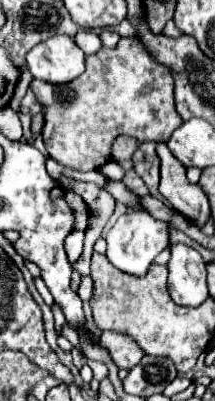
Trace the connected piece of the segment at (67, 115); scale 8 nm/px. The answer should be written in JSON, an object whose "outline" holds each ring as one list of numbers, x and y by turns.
{"outline":[[121,38,117,48,101,48,97,54,87,56,87,68,69,84,49,84,43,80,32,79,31,89,37,102,43,108,43,130,41,138,53,160,71,166,75,170,95,170,101,168,111,156,111,144,117,136,131,136,139,142,167,142,169,136,183,122,175,110,173,100,173,74,171,68,159,64,151,52,137,38]]}

